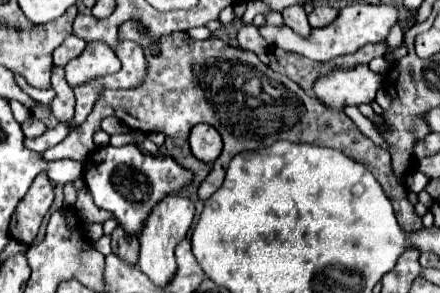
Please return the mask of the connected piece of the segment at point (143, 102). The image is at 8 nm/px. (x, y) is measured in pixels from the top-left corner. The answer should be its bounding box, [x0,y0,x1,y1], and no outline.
[45,20,421,230]

